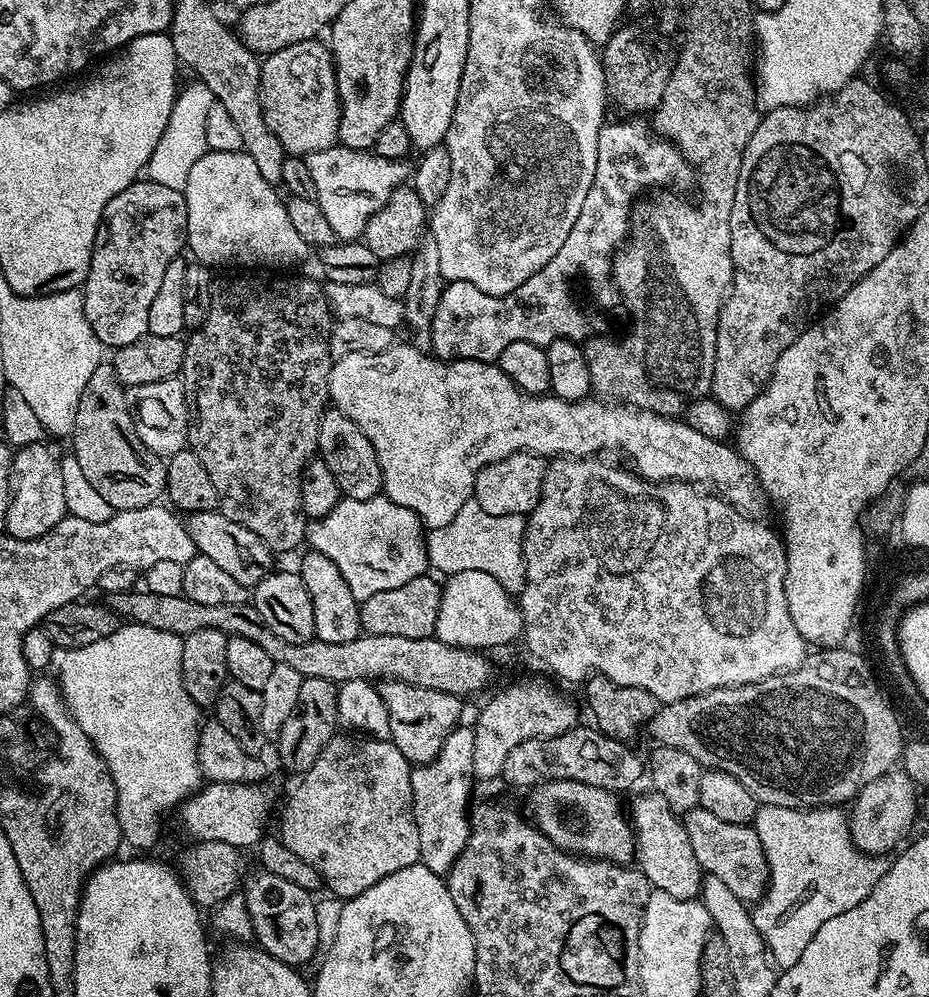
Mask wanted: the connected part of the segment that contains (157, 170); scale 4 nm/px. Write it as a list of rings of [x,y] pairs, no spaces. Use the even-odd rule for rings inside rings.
[[[191,82],[179,89],[176,101],[170,110],[170,122],[166,122],[166,130],[162,138],[158,138],[158,146],[154,146],[154,154],[150,154],[146,169],[147,179],[158,182],[158,186],[170,186],[170,190],[183,192],[186,178],[205,152],[209,151],[206,142],[206,114],[214,103],[210,90],[204,84]]]

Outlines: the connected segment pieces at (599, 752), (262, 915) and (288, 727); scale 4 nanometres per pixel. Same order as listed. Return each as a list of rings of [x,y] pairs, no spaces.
[[[577,726],[554,738],[530,738],[514,746],[514,750],[506,754],[506,763],[502,765],[500,776],[510,787],[523,790],[538,788],[541,784],[555,780],[569,780],[624,794],[631,784],[639,782],[640,776],[642,780],[646,772],[645,761],[639,760],[628,747],[625,741],[615,740],[595,726]]]
[[[255,871],[249,876],[247,873],[242,880],[244,908],[250,914],[255,943],[283,964],[301,966],[312,959],[315,961],[321,946],[315,921],[317,901],[313,893],[294,886],[294,882],[286,882],[286,878],[278,878],[278,874]]]
[[[304,677],[302,687],[298,690],[298,702],[294,710],[279,725],[280,741],[276,748],[280,751],[280,764],[288,772],[303,774],[314,766],[318,754],[330,742],[330,738],[337,735],[338,719],[336,712],[337,685],[331,684],[326,678]]]

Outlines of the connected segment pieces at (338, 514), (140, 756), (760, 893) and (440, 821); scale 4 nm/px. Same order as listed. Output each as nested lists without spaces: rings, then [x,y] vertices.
[[[381,494],[369,500],[341,498],[325,517],[309,523],[306,544],[338,566],[350,594],[361,601],[425,575],[430,568],[425,537],[426,529],[414,510],[406,510]]]
[[[125,623],[114,634],[102,638],[98,642],[90,642],[90,646],[74,648],[63,653],[64,661],[60,664],[60,676],[58,683],[60,691],[64,693],[64,703],[68,712],[82,726],[86,738],[98,750],[98,754],[106,762],[110,774],[114,778],[116,787],[116,817],[120,823],[120,834],[125,841],[128,840],[136,848],[152,848],[156,844],[156,839],[160,836],[160,815],[177,807],[181,802],[188,799],[193,792],[201,787],[202,777],[198,766],[198,734],[202,723],[202,709],[192,701],[190,694],[186,694],[186,686],[182,682],[182,646],[183,639],[174,634],[160,632],[157,628],[142,626],[141,624]]]
[[[699,806],[683,817],[683,821],[690,846],[694,846],[694,858],[698,858],[701,869],[707,875],[719,878],[742,901],[763,900],[764,893],[768,891],[768,859],[755,827],[722,822],[722,818],[714,818],[710,810]]]
[[[457,726],[442,742],[442,750],[428,764],[412,769],[412,813],[418,826],[418,842],[420,843],[420,863],[432,872],[446,874],[454,866],[458,854],[468,841],[470,831],[470,803],[472,784],[474,785],[474,731],[471,727]]]

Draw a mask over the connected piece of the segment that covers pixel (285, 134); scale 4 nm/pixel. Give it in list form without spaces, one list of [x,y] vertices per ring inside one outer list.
[[[312,39],[300,41],[296,45],[286,46],[285,49],[278,50],[277,53],[265,55],[260,66],[260,105],[262,106],[262,114],[266,118],[266,126],[274,134],[274,138],[278,138],[278,142],[282,142],[285,153],[290,156],[303,158],[315,152],[331,148],[337,143],[340,134],[340,99],[338,98],[338,86],[336,85],[336,67],[332,61],[329,45],[320,43],[319,39]]]

